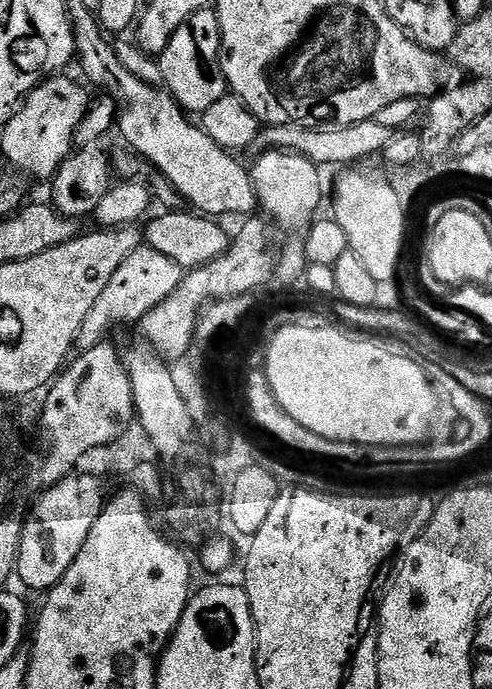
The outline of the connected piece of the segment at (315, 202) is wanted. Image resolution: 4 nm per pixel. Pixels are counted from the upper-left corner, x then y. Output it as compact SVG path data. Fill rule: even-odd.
M268 150L260 155L264 156L257 158L256 165L251 165L250 175L263 215L268 218L273 216L284 228L307 229L317 219L320 195L324 192L320 185L321 169L296 152Z

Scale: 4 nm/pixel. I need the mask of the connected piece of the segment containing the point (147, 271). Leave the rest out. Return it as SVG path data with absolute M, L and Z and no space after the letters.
M147 246L134 250L134 254L130 254L130 258L122 262L122 266L118 266L114 278L110 278L110 286L106 286L106 290L102 290L102 298L94 302L94 310L86 314L86 322L82 322L80 331L79 347L85 350L101 343L112 324L135 325L141 321L178 290L185 273L186 269L178 266L178 262L166 258L166 254L158 254L158 250Z

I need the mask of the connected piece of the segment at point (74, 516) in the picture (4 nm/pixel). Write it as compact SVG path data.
M71 474L37 497L39 500L30 520L28 516L23 521L15 566L17 579L20 578L26 587L48 592L65 576L105 506L103 484L103 479L98 476Z

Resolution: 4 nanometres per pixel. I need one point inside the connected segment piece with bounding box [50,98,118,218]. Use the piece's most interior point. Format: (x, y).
(84, 178)

